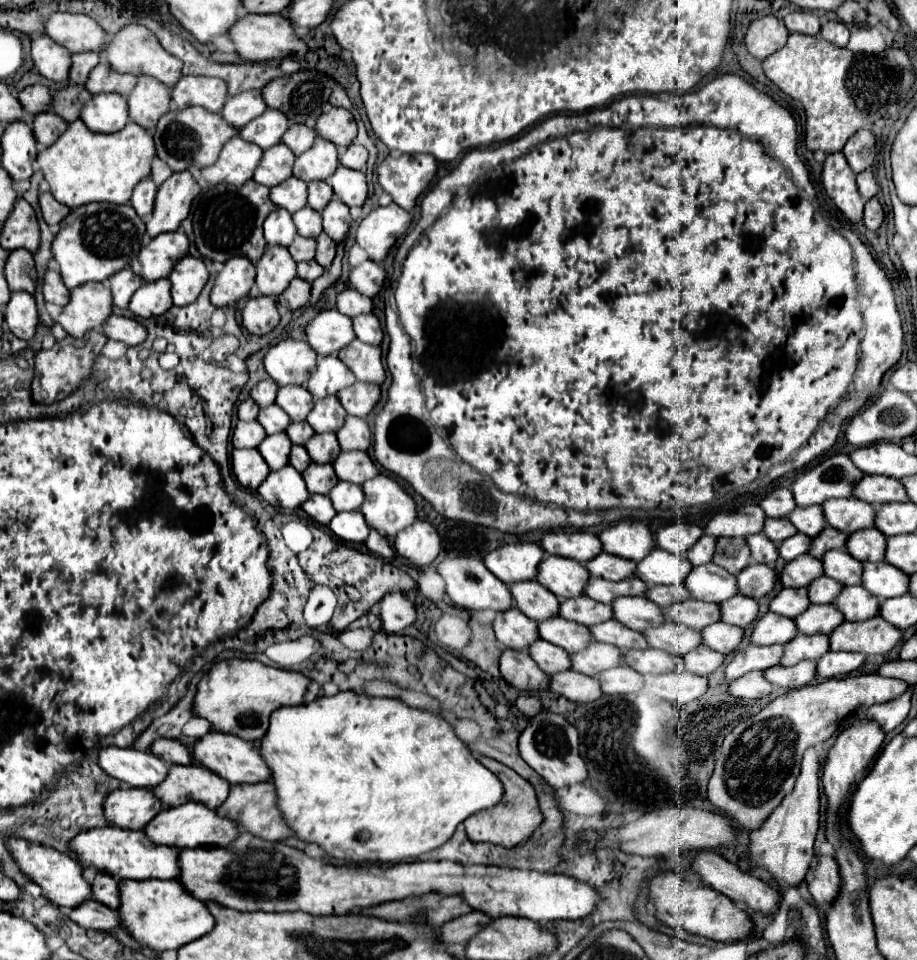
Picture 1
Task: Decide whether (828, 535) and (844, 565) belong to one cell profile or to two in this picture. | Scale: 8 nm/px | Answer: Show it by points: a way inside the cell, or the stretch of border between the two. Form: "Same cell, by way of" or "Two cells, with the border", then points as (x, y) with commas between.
Two cells, with the border (821, 559), (821, 557), (824, 557), (824, 554), (828, 550), (845, 549)

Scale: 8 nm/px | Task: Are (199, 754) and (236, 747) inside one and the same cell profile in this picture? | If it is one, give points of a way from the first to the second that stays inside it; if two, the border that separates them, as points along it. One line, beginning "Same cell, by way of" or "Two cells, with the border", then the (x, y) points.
Same cell, by way of (208, 747)

